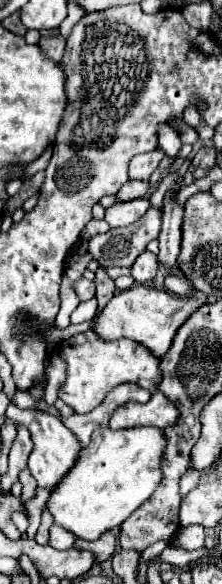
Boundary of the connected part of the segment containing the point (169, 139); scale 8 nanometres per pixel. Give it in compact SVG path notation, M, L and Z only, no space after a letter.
M161 126L161 138L159 138L159 148L169 156L169 158L179 158L181 152L181 138L171 126Z

